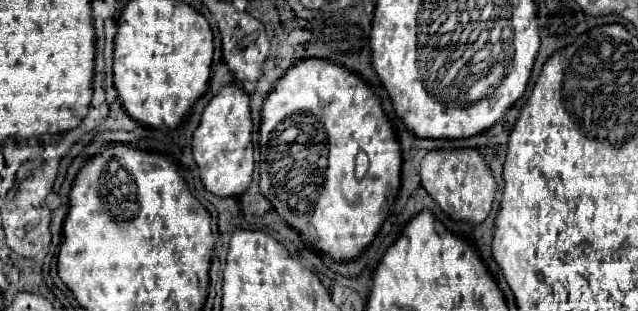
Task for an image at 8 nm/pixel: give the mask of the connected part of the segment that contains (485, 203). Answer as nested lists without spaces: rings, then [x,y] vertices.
[[[475,148],[429,152],[421,162],[421,186],[451,220],[469,224],[481,224],[489,216],[497,192],[495,178]]]

